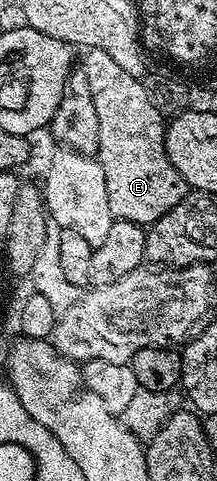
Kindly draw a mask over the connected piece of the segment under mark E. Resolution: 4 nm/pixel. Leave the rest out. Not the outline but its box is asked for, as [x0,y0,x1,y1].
[81,49,189,228]

